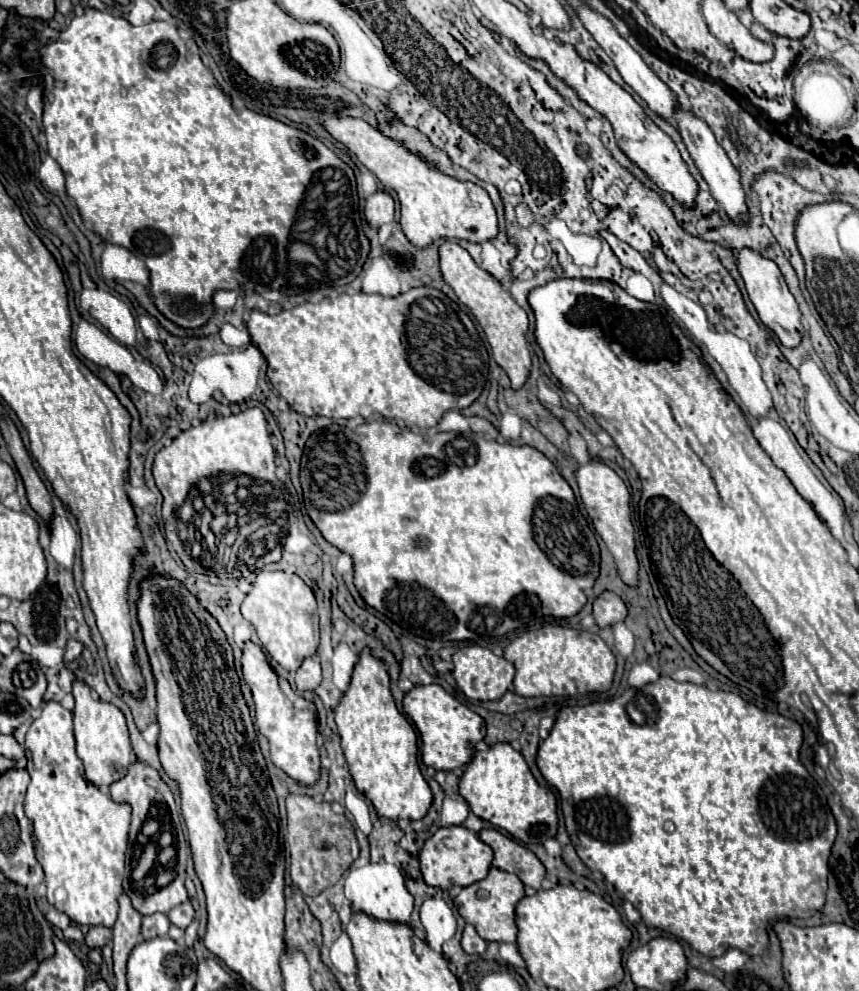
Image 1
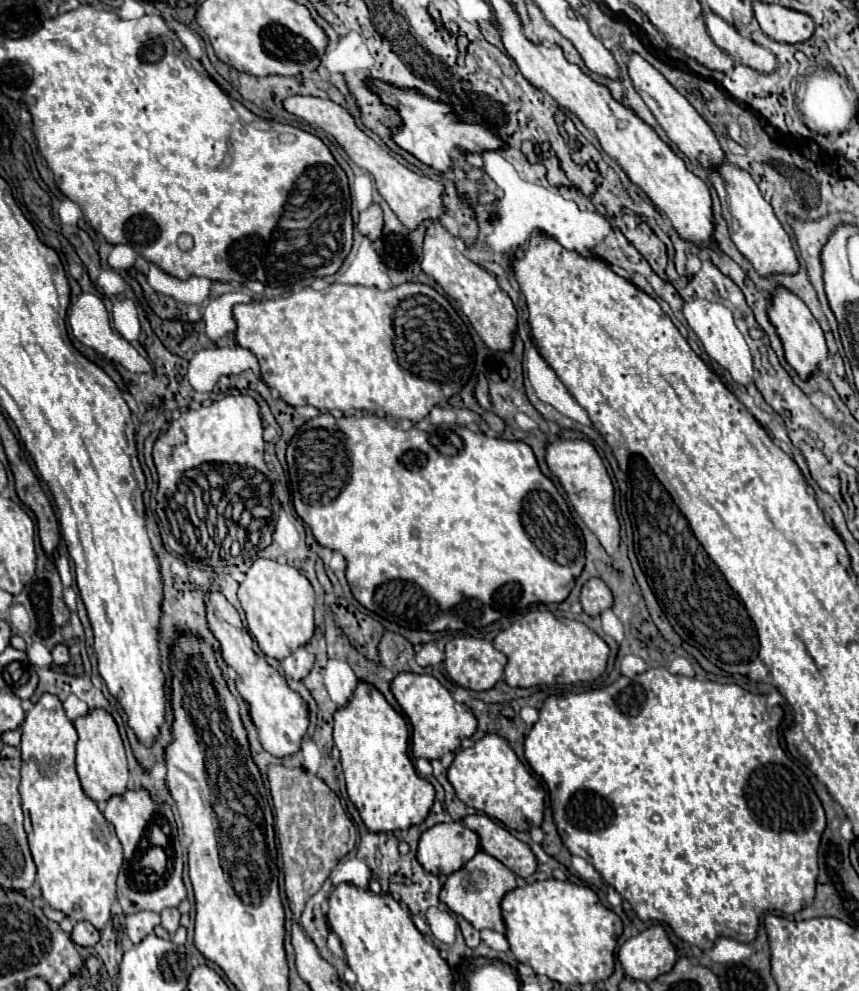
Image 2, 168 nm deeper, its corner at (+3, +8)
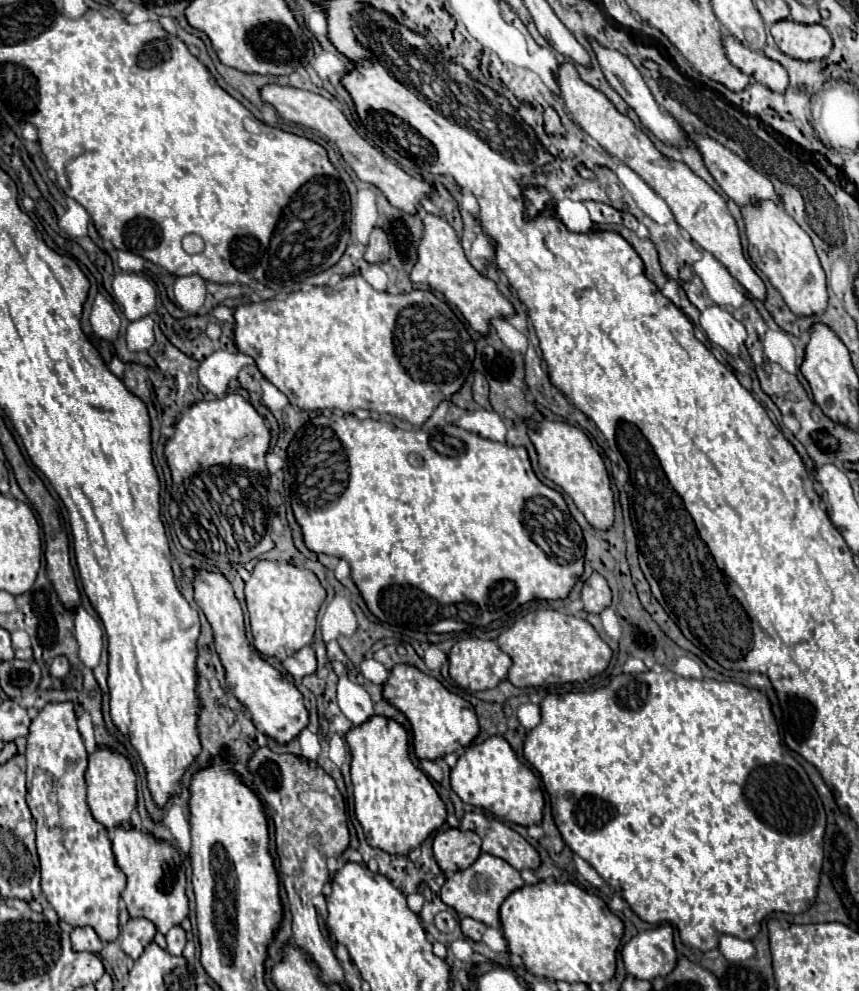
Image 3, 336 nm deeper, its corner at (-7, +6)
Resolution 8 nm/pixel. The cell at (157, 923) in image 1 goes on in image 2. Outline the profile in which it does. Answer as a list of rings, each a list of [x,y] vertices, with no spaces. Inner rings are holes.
[[[138,912],[130,914],[124,920],[124,934],[130,938],[132,944],[138,944],[144,936],[152,934],[154,926],[160,924],[160,916],[154,912]]]

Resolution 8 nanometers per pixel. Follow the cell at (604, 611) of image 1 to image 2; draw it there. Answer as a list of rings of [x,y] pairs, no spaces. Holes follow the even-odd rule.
[[[590,578],[580,592],[580,604],[586,614],[598,616],[602,610],[610,608],[614,602],[610,588],[600,578]]]

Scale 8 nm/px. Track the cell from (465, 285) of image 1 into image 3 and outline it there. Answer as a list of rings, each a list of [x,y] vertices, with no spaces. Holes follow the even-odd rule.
[[[428,214],[424,218],[424,238],[420,242],[418,262],[410,274],[410,280],[420,282],[420,284],[428,284],[432,290],[442,292],[444,298],[450,304],[454,304],[462,312],[462,316],[468,320],[468,324],[482,336],[486,336],[490,332],[492,320],[508,318],[508,316],[516,314],[512,302],[500,294],[496,282],[482,276],[480,272],[476,272],[474,266],[470,266],[470,262],[464,256],[458,234],[440,216]]]

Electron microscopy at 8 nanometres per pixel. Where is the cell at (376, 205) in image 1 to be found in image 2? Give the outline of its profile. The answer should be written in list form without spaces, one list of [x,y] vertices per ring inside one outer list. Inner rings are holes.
[[[372,204],[368,210],[360,212],[360,220],[358,220],[358,232],[366,238],[370,238],[372,242],[382,234],[382,226],[384,226],[384,220],[382,220],[382,210],[378,204]]]

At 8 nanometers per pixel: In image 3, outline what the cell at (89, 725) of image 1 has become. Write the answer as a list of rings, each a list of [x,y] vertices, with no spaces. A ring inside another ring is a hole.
[[[96,746],[96,750],[88,756],[86,786],[88,806],[100,824],[104,824],[108,830],[130,824],[130,814],[136,808],[136,774],[126,756],[108,746]]]

